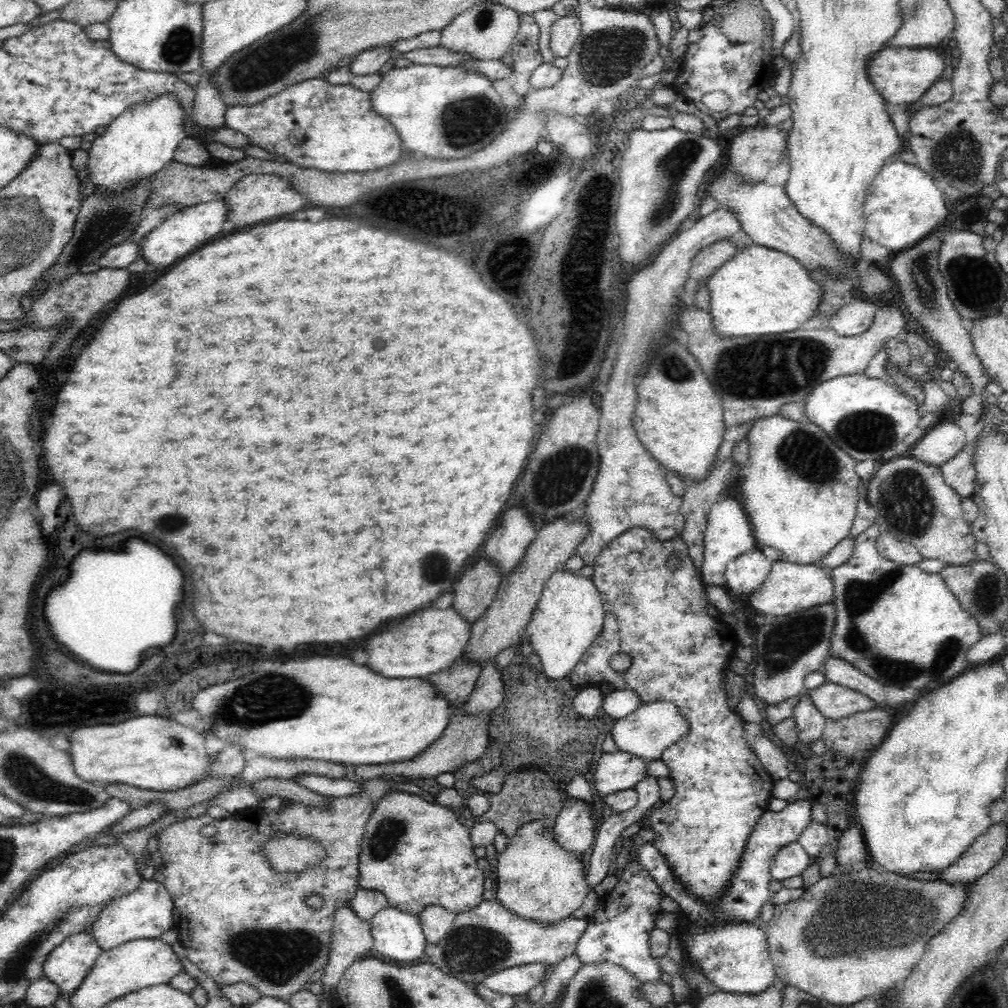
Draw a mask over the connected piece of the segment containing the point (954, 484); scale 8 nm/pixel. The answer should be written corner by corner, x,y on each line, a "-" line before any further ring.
978,441
968,442
956,456
940,466
946,483
962,495
962,498
970,497
974,492
976,480
974,456
976,456
976,450
978,450

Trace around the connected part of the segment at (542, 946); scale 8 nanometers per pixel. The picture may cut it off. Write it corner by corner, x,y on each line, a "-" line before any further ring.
486,900
455,915
450,930
437,943
427,944
424,954
442,972
471,985
482,983
485,976
526,964
549,964
554,967
576,954
578,940
587,928
586,919
570,916
554,926
526,922
510,914
497,900

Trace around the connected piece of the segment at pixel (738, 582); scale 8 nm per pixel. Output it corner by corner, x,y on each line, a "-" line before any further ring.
761,548
740,553
737,558
728,562
726,568
726,589
738,594
750,594
758,590
765,582
773,566
772,560
762,553

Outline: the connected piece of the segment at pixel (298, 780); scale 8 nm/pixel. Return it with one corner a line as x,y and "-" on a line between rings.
300,773
293,776
292,780
298,786
303,786
312,792
332,798
352,796
361,789
356,783
344,777
342,779
331,779
314,773

